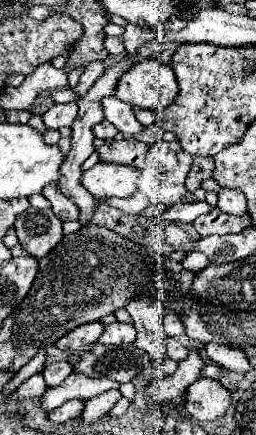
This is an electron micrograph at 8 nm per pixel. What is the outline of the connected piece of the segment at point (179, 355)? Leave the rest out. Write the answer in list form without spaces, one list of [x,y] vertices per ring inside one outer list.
[[[166,338],[166,346],[168,346],[168,358],[180,362],[184,360],[184,356],[188,356],[188,350],[178,342],[178,338]]]

